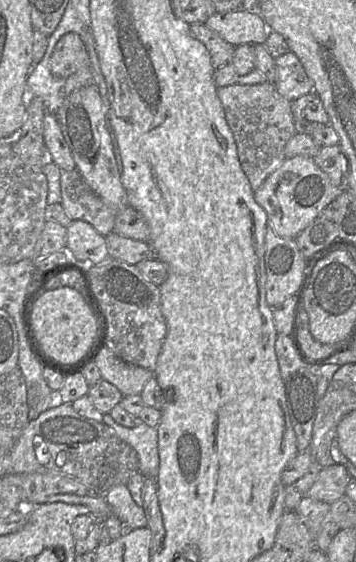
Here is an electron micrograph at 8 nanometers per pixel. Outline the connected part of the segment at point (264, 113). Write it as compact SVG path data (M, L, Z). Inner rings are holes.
M268 81L258 85L236 83L221 87L217 89L217 95L223 106L227 124L235 138L241 168L253 192L282 166L286 159L285 146L296 133L312 136L316 128L325 127L324 124L309 122L304 118L296 120L294 124L291 102L281 96L275 86Z

